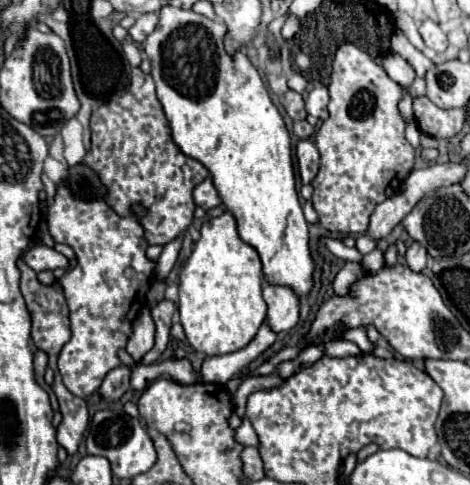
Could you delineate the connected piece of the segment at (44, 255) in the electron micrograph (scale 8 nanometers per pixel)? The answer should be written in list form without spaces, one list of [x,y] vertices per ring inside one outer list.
[[[32,245],[26,253],[24,253],[24,261],[34,269],[34,271],[44,271],[44,269],[58,269],[58,267],[68,267],[68,259],[58,253],[52,247],[46,245]]]

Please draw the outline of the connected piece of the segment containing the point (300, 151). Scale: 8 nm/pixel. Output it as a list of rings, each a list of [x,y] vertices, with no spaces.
[[[310,139],[298,141],[296,145],[296,159],[298,159],[298,173],[302,183],[310,183],[318,173],[318,149]]]

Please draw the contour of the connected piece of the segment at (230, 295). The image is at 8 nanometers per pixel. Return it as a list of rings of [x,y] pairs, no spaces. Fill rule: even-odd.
[[[228,211],[204,223],[200,233],[202,235],[196,241],[192,255],[188,257],[184,269],[180,271],[178,313],[180,313],[180,323],[186,331],[186,339],[196,351],[206,355],[224,355],[246,347],[264,321],[268,307],[264,307],[264,297],[262,297],[262,263],[258,251],[240,239],[236,221]]]

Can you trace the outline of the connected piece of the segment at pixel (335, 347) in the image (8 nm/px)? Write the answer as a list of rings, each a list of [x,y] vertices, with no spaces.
[[[332,341],[326,343],[326,355],[330,357],[348,357],[348,355],[360,355],[360,347],[352,341]]]

